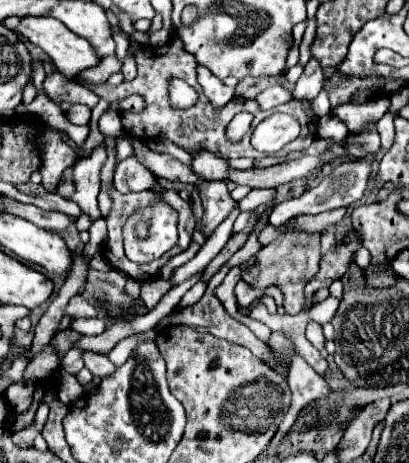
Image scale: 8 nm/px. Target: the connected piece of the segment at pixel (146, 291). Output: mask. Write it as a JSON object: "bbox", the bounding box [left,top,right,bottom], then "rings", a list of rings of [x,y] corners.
{"bbox":[141,280,171,310],"rings":[[[149,280],[145,284],[141,284],[141,300],[145,304],[147,310],[153,310],[155,304],[161,300],[161,296],[171,288],[171,284],[167,280]]]}

